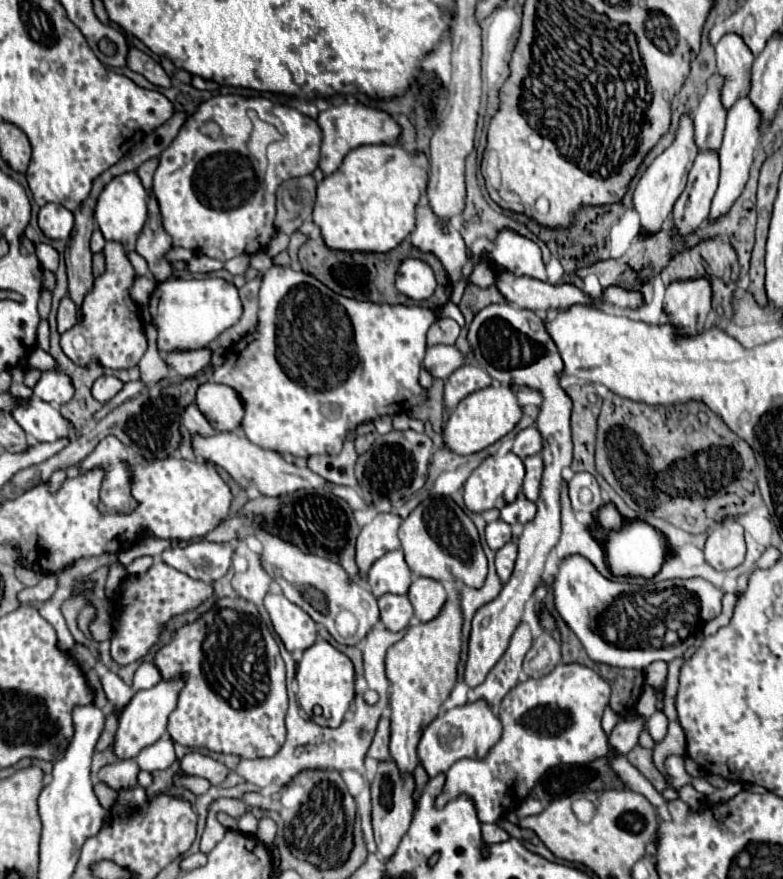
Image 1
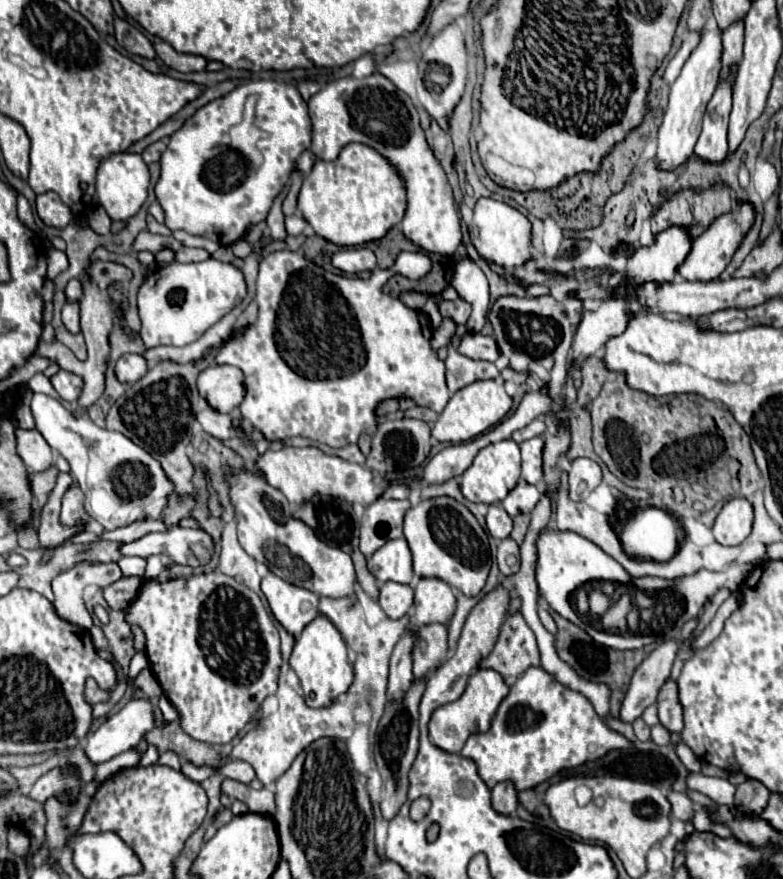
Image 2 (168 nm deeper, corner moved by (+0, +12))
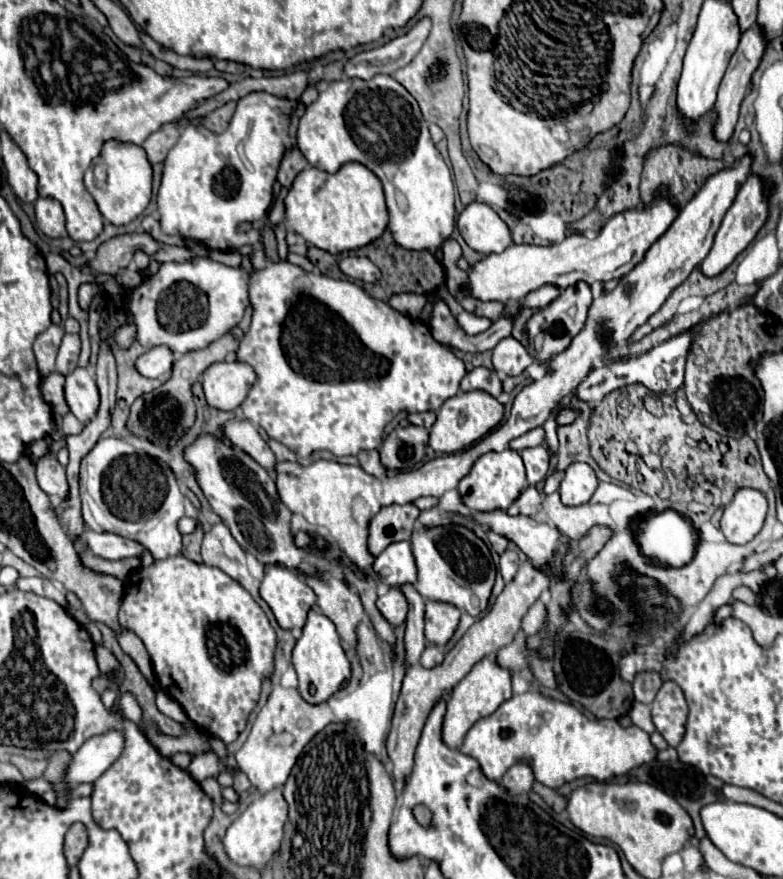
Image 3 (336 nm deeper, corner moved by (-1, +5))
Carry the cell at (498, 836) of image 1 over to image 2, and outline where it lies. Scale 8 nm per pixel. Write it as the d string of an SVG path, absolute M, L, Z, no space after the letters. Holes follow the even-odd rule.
M498 783L492 789L492 809L500 815L510 815L516 811L516 807L516 791L512 783Z

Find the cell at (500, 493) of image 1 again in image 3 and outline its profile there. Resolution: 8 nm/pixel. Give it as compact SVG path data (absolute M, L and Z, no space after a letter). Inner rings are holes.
M505 448L503 452L487 452L483 454L471 468L471 472L459 482L459 494L465 502L467 508L477 510L477 512L491 512L491 510L507 510L527 488L527 478L525 478L525 466L521 456Z

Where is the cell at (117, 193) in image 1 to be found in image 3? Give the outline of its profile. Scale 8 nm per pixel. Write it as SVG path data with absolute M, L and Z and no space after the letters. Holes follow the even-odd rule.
M107 140L101 154L85 172L85 188L95 198L103 218L111 224L129 224L147 208L151 200L151 164L137 144Z

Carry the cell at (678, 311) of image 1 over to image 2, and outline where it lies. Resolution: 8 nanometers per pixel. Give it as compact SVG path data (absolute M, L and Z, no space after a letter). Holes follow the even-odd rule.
M744 203L744 205L738 205L732 213L728 215L722 215L718 217L692 245L690 253L686 255L686 261L682 265L678 265L678 275L684 277L686 281L702 281L702 283L708 283L708 281L716 281L722 271L726 269L726 265L730 263L734 251L738 249L740 241L744 239L746 231L750 229L754 221L754 209L752 205Z

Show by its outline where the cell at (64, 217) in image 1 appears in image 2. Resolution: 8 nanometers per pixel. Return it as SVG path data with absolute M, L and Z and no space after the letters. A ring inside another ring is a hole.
M56 193L38 195L36 197L36 211L48 227L62 229L74 219L70 213L70 207L66 203L62 203L62 199Z

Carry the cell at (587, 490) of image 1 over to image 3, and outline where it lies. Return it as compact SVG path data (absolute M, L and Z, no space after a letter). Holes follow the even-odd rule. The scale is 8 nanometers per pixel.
M575 462L563 474L563 480L561 480L561 486L559 486L561 502L565 506L585 504L593 496L597 484L599 482L597 482L597 476L595 476L593 468L589 464Z

